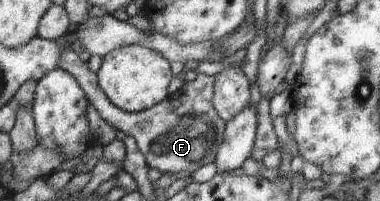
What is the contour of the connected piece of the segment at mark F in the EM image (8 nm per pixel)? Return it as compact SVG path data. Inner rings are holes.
M77 48L63 50L58 67L77 80L101 119L135 139L148 169L157 169L162 175L172 175L178 171L189 171L193 174L203 165L214 163L226 128L226 123L219 117L212 104L215 77L197 73L195 80L185 81L179 90L169 94L161 103L142 112L129 113L109 101L99 87L97 74L89 68L88 62L79 58L78 53Z

